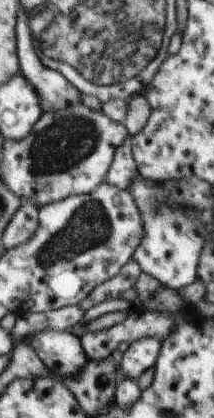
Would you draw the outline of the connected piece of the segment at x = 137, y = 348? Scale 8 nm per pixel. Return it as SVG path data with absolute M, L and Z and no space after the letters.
M142 337L129 344L117 361L119 373L135 381L141 374L155 366L161 342L152 337Z

